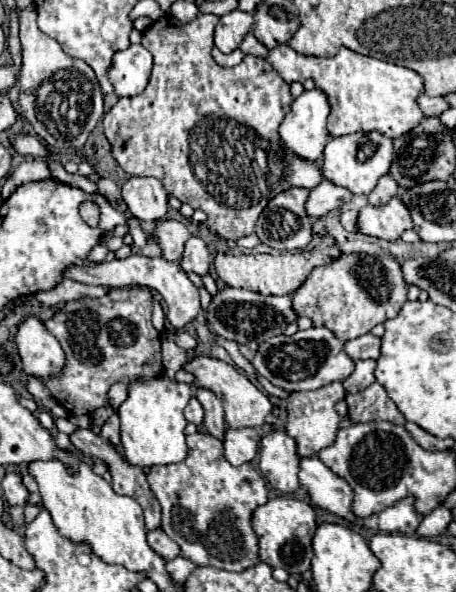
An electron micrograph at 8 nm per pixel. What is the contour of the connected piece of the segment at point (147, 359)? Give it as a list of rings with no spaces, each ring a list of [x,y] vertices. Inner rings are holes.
[[[122,287],[122,289],[110,289],[100,299],[78,299],[68,301],[60,311],[46,321],[48,331],[60,341],[66,363],[62,371],[50,379],[46,379],[46,387],[50,389],[52,397],[72,415],[90,415],[96,409],[106,405],[106,393],[108,389],[122,381],[128,383],[136,377],[150,377],[162,373],[162,347],[160,347],[160,333],[152,325],[152,295],[148,289],[140,287]]]

